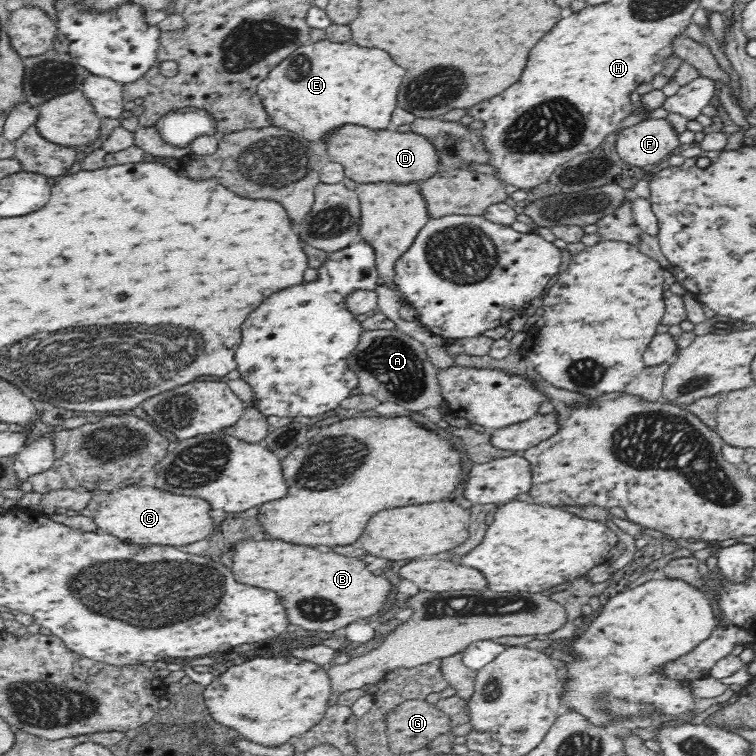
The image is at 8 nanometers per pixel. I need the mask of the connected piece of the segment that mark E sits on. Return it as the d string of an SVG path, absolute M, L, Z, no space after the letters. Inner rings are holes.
M325 39L316 44L310 42L300 46L287 56L258 84L257 93L274 126L298 133L309 141L323 142L324 138L332 134L332 130L338 130L344 124L358 124L372 130L391 128L392 113L398 106L398 88L402 78L404 70L396 66L386 52L376 48L358 48L352 42L336 44Z

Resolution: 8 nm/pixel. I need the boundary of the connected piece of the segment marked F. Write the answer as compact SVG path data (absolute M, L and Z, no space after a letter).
M650 119L620 129L615 140L618 156L634 166L648 166L650 171L662 166L676 150L679 134L666 119Z

